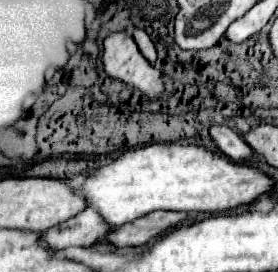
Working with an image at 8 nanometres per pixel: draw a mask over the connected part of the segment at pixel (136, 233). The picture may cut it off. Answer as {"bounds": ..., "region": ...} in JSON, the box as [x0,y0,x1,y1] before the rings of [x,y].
{"bounds":[105,212,187,246],"region":[[[151,212],[119,228],[111,228],[105,240],[109,240],[113,246],[141,246],[157,238],[169,226],[179,224],[183,218],[187,218],[185,212]]]}

